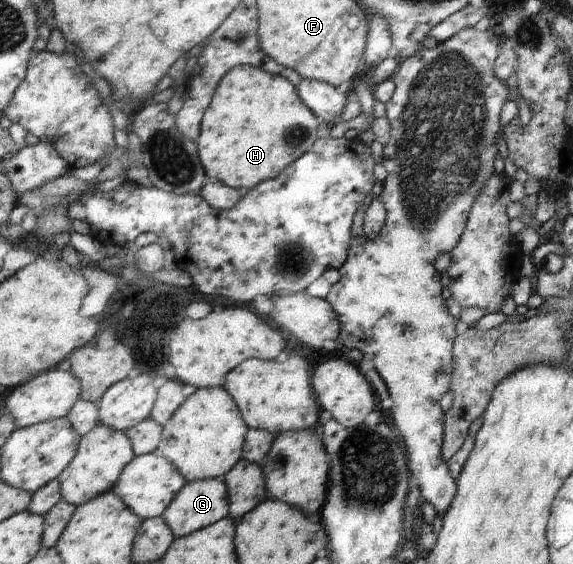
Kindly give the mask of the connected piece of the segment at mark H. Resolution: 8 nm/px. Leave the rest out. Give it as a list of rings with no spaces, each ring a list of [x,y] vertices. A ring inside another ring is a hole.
[[[249,64],[239,66],[223,78],[212,101],[201,124],[197,149],[208,178],[229,187],[244,192],[258,188],[264,181],[282,174],[286,167],[310,152],[318,141],[318,127],[323,120],[305,105],[296,87],[283,76],[267,73]]]

